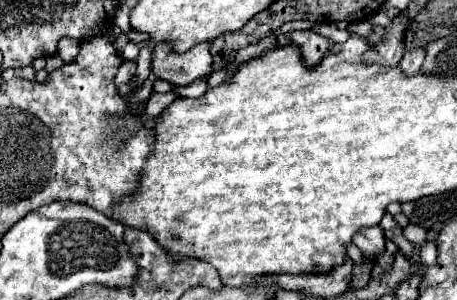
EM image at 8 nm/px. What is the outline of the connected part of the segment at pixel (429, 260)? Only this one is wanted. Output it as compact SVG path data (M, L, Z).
M428 240L422 248L420 248L420 264L424 266L424 272L436 264L436 240Z

